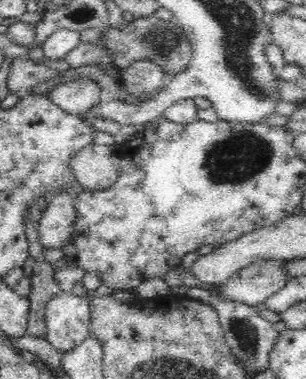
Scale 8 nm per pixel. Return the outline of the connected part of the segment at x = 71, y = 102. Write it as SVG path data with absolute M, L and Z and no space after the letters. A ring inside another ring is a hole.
M80 77L68 83L58 84L48 95L68 113L82 115L101 103L100 85L92 78Z

